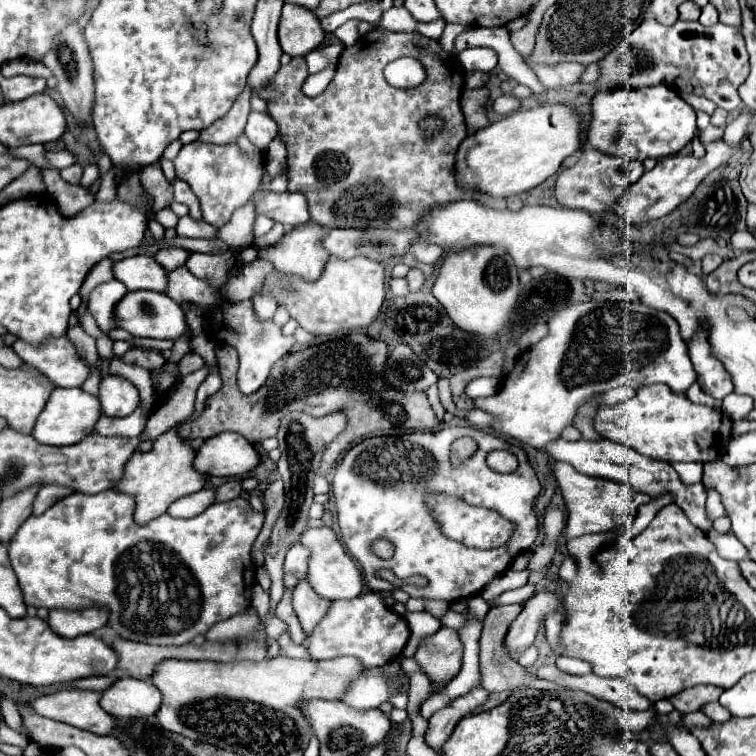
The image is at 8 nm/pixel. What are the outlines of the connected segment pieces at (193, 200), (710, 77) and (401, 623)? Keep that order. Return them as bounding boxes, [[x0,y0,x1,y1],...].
[[173,180,201,220],[595,18,749,112],[303,592,409,668]]

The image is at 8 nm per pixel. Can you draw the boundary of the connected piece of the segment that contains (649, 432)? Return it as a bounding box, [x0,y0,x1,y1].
[593,384,731,462]

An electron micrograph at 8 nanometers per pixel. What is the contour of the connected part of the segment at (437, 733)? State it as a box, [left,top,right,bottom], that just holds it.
[425,686,489,752]

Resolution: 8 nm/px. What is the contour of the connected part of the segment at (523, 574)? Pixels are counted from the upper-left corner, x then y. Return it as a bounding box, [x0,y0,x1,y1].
[499,570,527,590]

